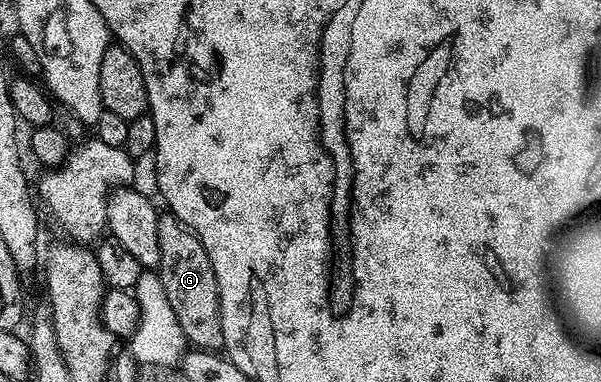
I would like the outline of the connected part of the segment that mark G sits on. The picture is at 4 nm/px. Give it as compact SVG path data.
M170 212L159 215L157 224L157 245L160 248L160 262L157 273L161 284L165 284L165 296L177 315L177 324L185 332L192 347L208 352L219 352L223 347L221 316L219 315L219 289L209 260L205 244L185 224L181 224Z

